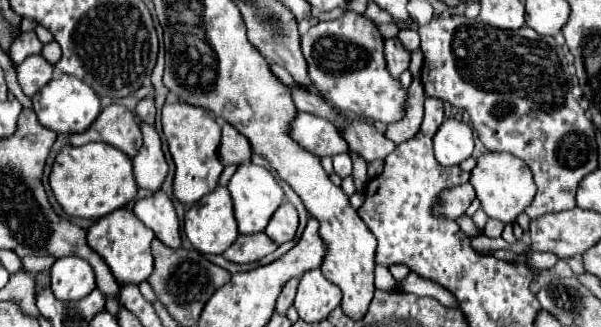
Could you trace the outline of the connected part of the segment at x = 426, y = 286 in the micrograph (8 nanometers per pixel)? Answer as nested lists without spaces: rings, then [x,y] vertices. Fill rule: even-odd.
[[[411,272],[403,282],[399,282],[399,288],[403,288],[405,292],[411,292],[411,294],[417,294],[417,296],[431,296],[449,308],[457,308],[457,300],[449,290],[445,290],[437,282],[421,278],[415,272]]]

